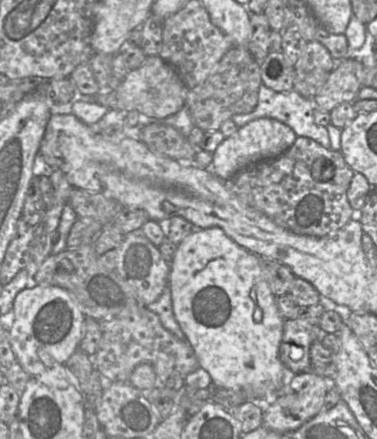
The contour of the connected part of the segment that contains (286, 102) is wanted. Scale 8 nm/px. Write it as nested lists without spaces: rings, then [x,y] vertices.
[[[262,83],[255,109],[250,113],[234,115],[232,120],[240,128],[254,119],[272,118],[290,127],[296,136],[310,138],[324,148],[331,149],[326,127],[314,121],[313,111],[316,107],[311,99],[301,96],[294,89],[275,92]]]

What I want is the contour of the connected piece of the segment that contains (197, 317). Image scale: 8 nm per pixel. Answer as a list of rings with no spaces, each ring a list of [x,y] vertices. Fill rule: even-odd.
[[[219,227],[200,229],[185,237],[178,245],[172,262],[169,264],[169,288],[171,291],[172,309],[186,340],[191,345],[196,356],[198,366],[210,377],[210,380],[222,387],[241,391],[249,399],[266,399],[271,404],[283,387],[285,367],[279,357],[279,347],[283,334],[285,320],[279,312],[277,298],[273,295],[261,268],[261,258],[238,245]]]

